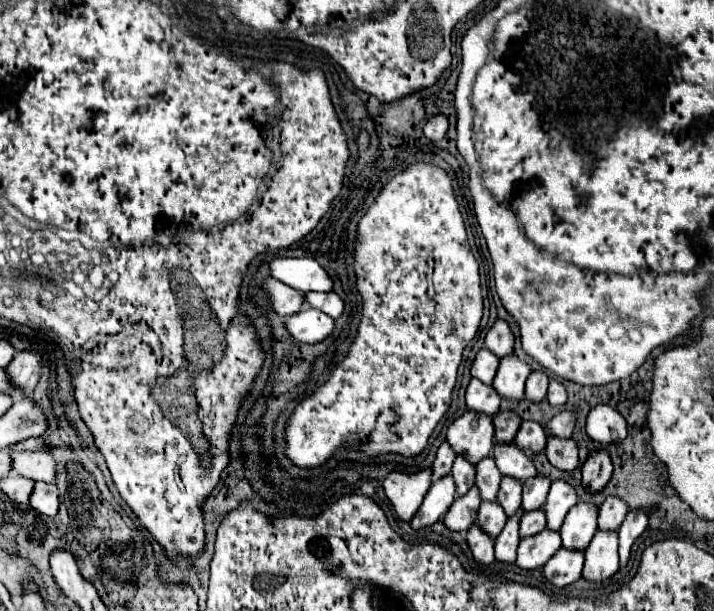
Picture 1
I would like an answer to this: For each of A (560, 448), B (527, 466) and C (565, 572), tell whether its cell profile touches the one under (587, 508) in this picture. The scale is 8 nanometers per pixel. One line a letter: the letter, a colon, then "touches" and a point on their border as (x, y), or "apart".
A: apart
B: apart
C: touches (573, 548)

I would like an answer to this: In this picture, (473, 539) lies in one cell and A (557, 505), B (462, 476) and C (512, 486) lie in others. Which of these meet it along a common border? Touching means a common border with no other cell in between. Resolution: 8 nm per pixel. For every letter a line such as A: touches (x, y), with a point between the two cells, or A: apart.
A: apart
B: apart
C: apart

